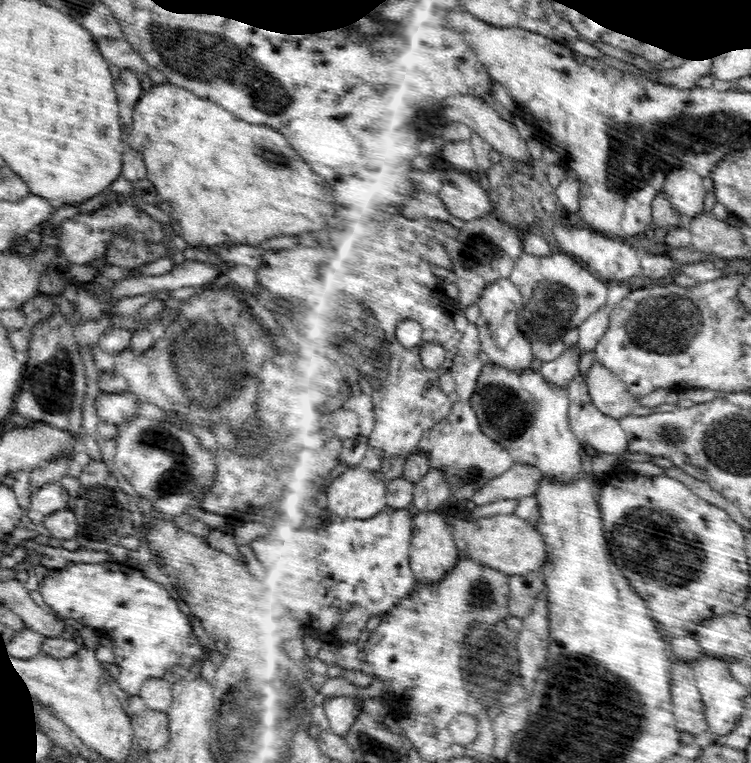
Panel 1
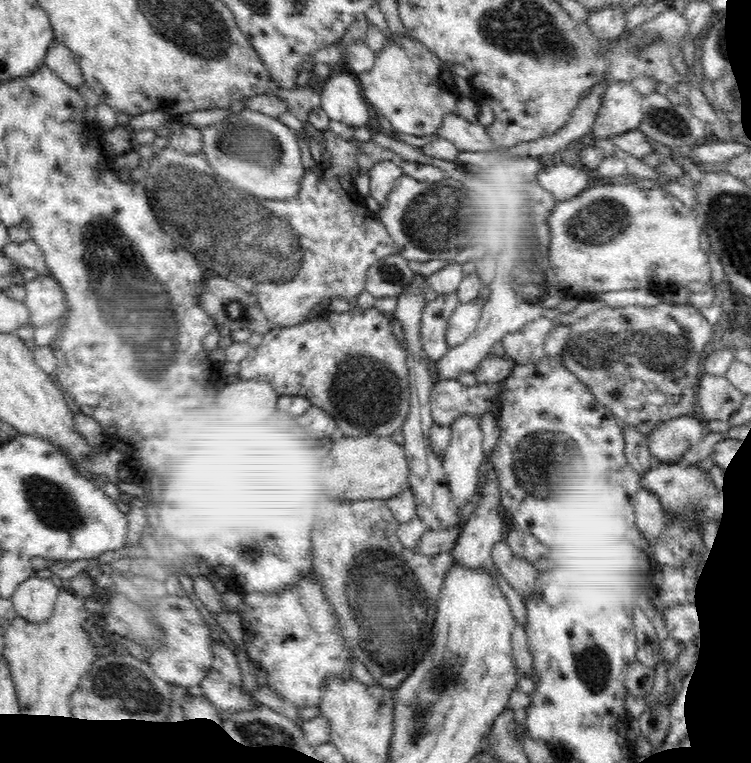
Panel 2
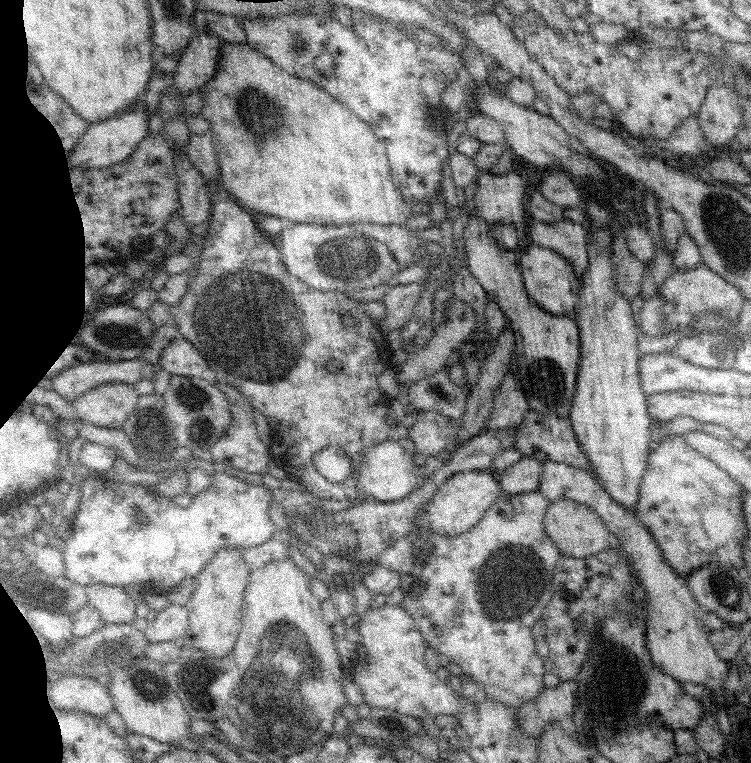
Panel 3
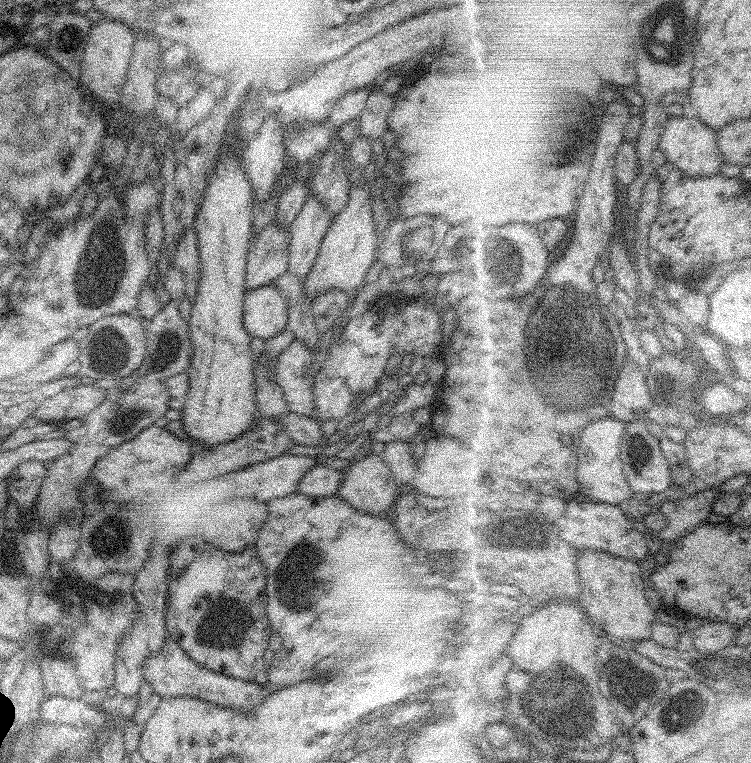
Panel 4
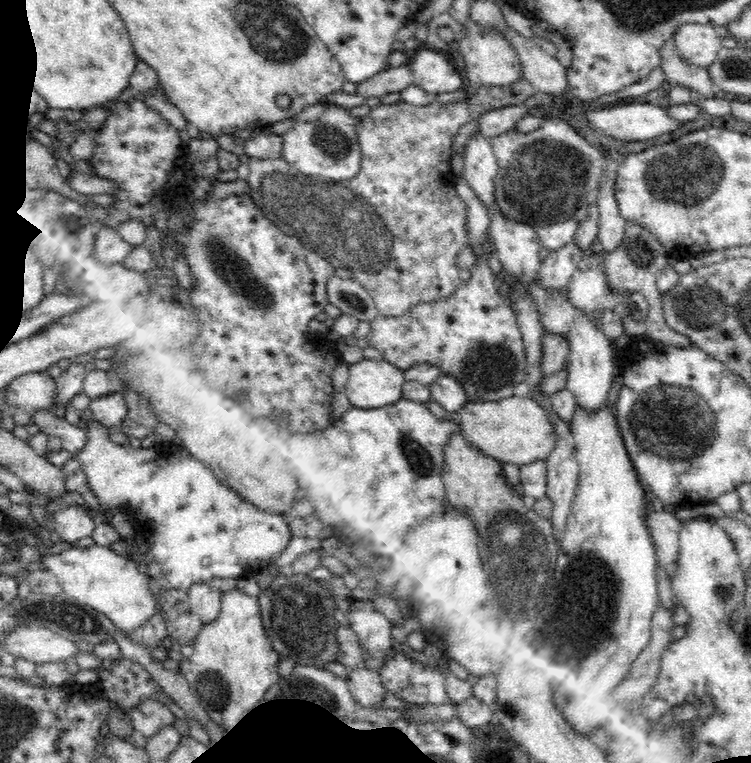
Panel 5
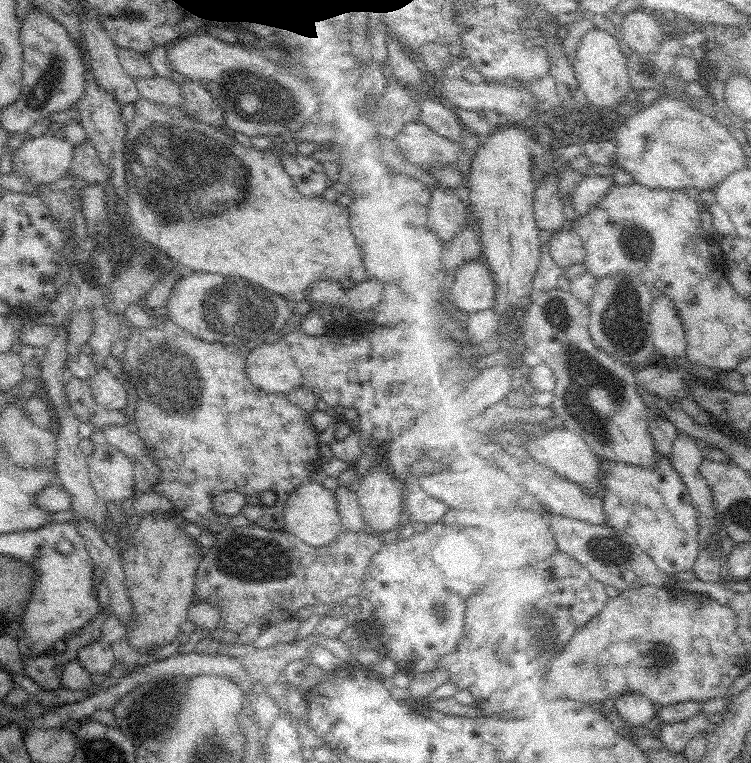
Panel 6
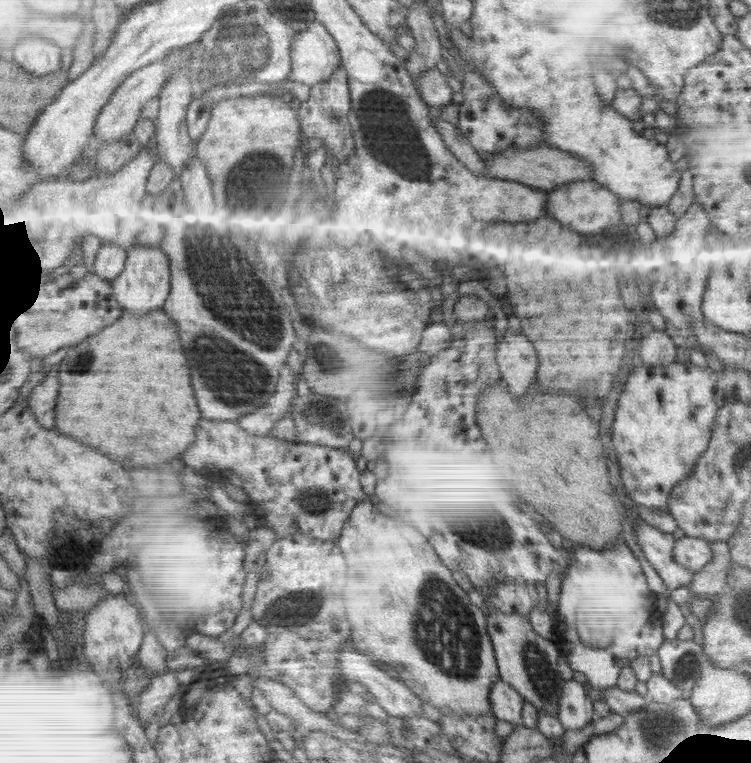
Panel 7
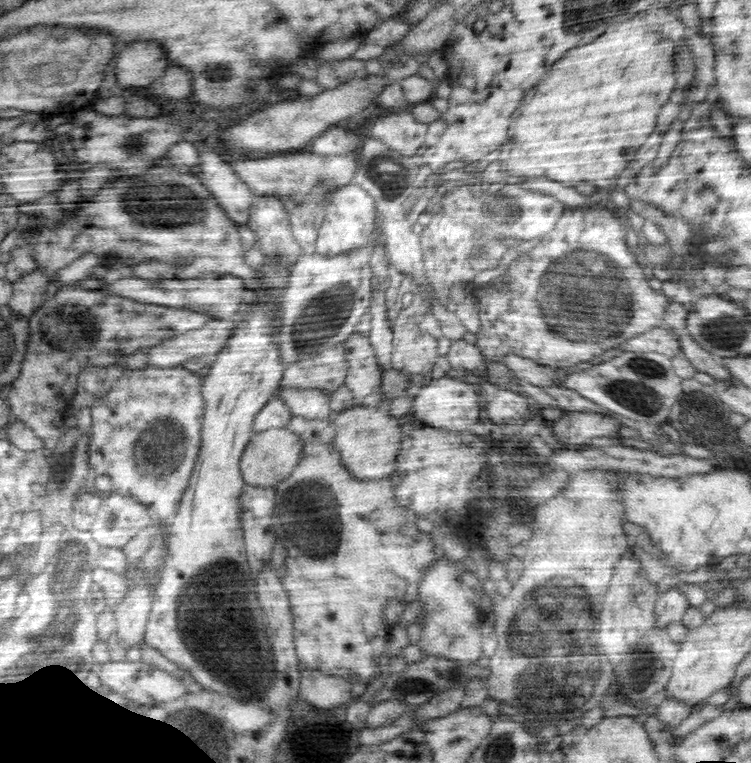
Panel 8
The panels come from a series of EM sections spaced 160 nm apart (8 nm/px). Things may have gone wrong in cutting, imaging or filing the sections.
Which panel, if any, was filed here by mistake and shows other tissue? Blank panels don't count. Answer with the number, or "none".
7

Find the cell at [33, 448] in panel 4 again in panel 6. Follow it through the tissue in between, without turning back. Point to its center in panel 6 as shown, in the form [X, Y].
[745, 517]

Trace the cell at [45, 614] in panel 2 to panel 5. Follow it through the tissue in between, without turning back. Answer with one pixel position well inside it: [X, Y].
[204, 601]

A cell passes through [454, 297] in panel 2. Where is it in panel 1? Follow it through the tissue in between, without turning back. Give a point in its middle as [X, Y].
[562, 372]

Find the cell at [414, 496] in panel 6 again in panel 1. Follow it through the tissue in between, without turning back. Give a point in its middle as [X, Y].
[521, 482]

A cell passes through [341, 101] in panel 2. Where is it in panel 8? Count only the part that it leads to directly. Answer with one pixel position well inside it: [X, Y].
[399, 130]

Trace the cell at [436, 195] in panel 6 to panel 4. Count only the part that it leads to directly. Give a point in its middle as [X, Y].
[267, 257]

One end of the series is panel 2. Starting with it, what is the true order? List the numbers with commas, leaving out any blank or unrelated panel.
2, 5, 1, 8, 3, 4, 6

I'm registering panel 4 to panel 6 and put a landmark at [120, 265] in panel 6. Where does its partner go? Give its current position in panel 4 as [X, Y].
[598, 231]

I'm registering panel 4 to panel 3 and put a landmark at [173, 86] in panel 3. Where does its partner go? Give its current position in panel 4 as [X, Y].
[655, 110]

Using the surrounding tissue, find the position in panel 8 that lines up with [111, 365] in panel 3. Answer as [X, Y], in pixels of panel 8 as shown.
[725, 361]

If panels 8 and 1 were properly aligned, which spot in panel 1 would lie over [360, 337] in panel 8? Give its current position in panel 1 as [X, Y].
[460, 431]

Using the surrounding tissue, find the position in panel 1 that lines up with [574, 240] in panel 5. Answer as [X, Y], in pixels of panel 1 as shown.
[561, 368]

